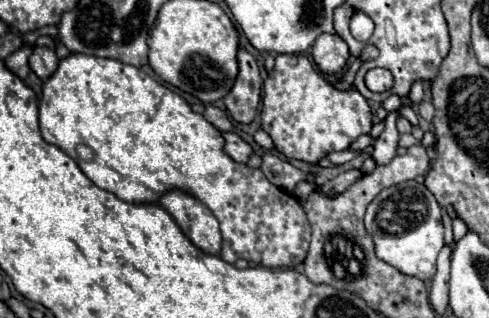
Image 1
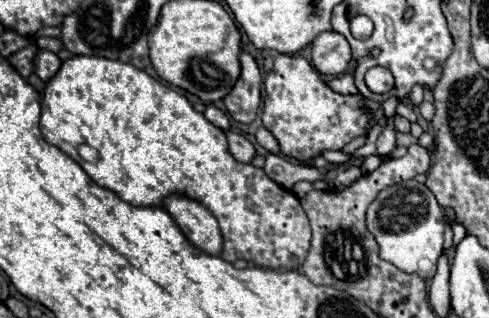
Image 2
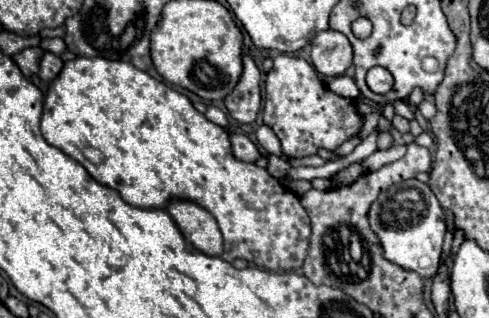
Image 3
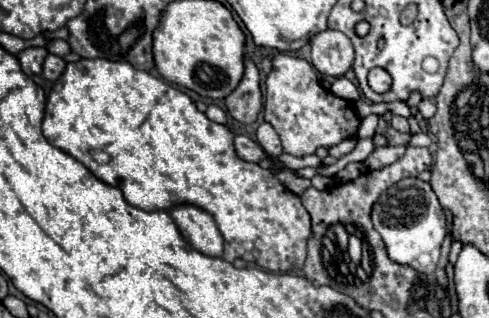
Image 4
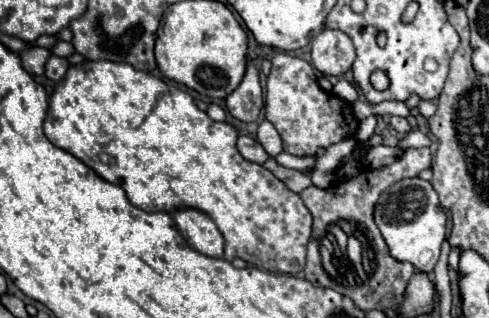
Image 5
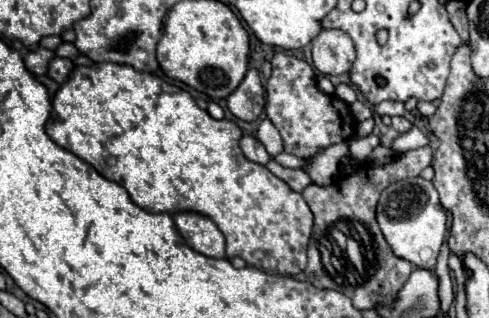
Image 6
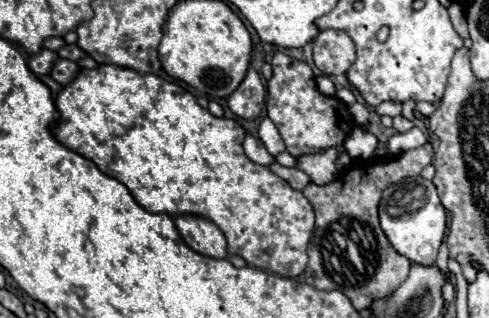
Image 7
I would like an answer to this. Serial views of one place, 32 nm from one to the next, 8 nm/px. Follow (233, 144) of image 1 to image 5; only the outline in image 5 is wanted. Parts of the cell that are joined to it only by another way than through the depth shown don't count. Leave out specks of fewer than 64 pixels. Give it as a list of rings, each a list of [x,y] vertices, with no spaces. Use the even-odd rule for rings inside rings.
[[[240,136],[240,138],[238,138],[238,150],[240,150],[240,154],[242,154],[246,160],[256,162],[256,164],[264,164],[264,162],[268,160],[268,154],[266,154],[266,150],[262,148],[262,144],[256,142],[256,140],[250,138],[250,136]]]

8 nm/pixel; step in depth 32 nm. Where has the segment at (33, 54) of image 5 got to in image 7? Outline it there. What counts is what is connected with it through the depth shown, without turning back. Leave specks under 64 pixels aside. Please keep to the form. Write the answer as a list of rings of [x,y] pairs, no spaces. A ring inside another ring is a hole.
[[[42,48],[36,56],[30,56],[28,58],[28,66],[30,66],[30,70],[36,76],[44,76],[44,74],[50,74],[50,70],[52,70],[52,66],[54,66],[56,60],[58,60],[58,54],[56,52]]]

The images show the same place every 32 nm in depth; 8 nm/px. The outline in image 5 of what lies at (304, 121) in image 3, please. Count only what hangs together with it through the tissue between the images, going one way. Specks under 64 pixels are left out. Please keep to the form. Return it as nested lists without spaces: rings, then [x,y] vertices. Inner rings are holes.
[[[278,52],[272,58],[272,72],[266,82],[266,120],[274,124],[284,142],[284,152],[294,156],[312,156],[316,148],[328,148],[344,138],[352,138],[358,120],[348,102],[328,94],[318,86],[314,68],[296,56]]]

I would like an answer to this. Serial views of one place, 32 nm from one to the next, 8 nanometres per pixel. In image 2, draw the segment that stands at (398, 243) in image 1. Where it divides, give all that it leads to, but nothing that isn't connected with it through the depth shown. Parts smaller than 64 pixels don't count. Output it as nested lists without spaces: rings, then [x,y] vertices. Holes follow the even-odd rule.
[[[416,180],[394,184],[378,194],[366,212],[368,230],[376,236],[380,256],[404,272],[416,272],[420,278],[436,274],[436,262],[442,254],[444,236],[444,210],[434,194]]]

